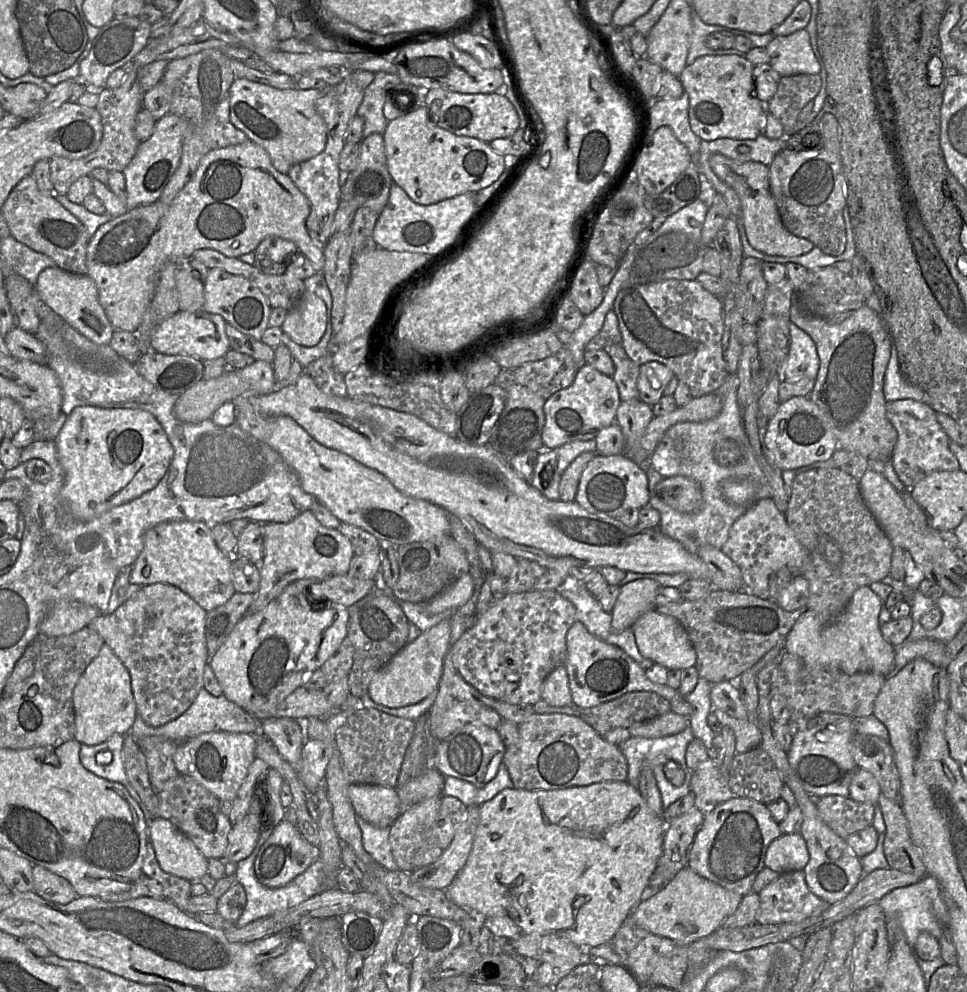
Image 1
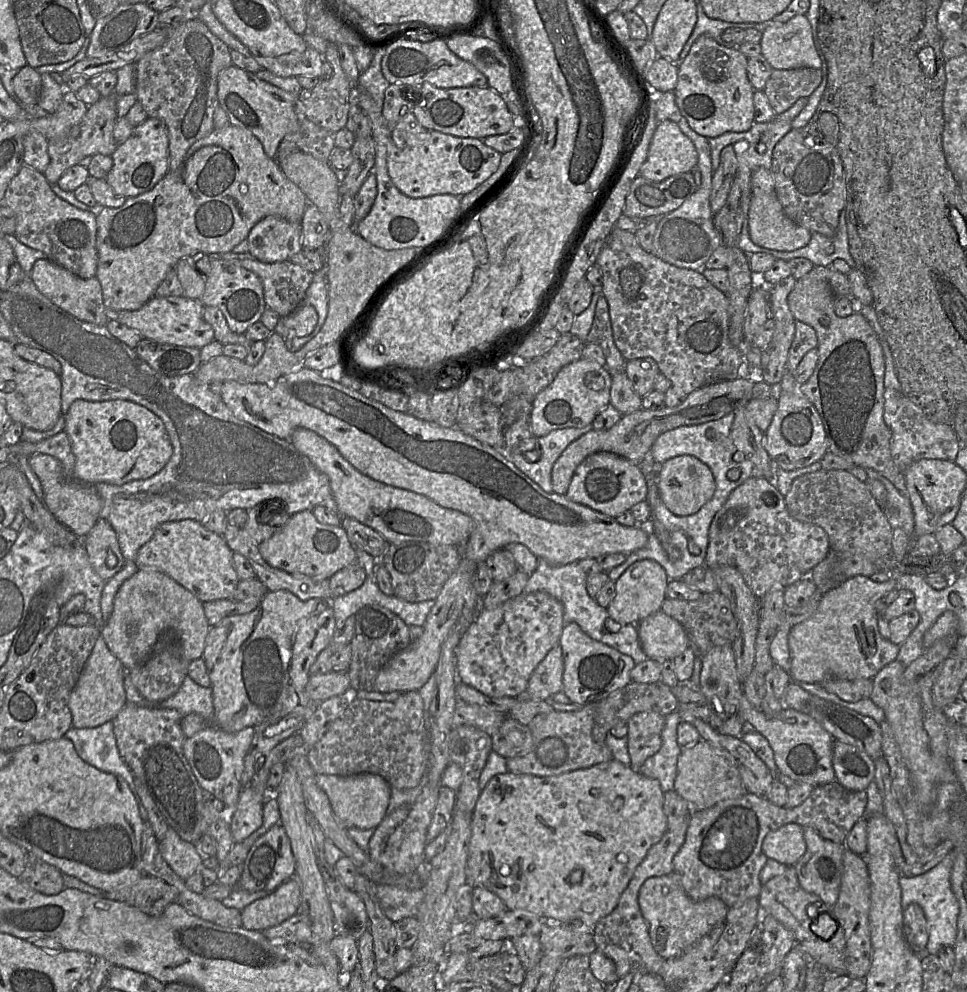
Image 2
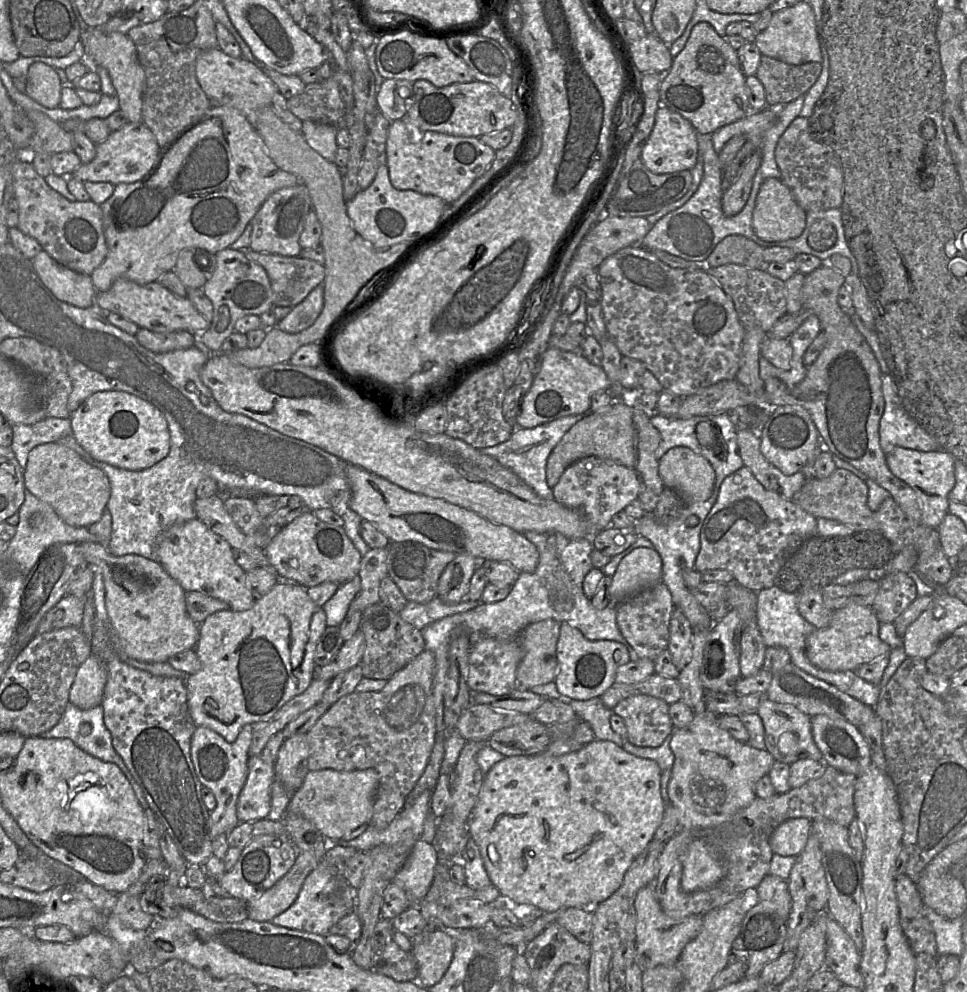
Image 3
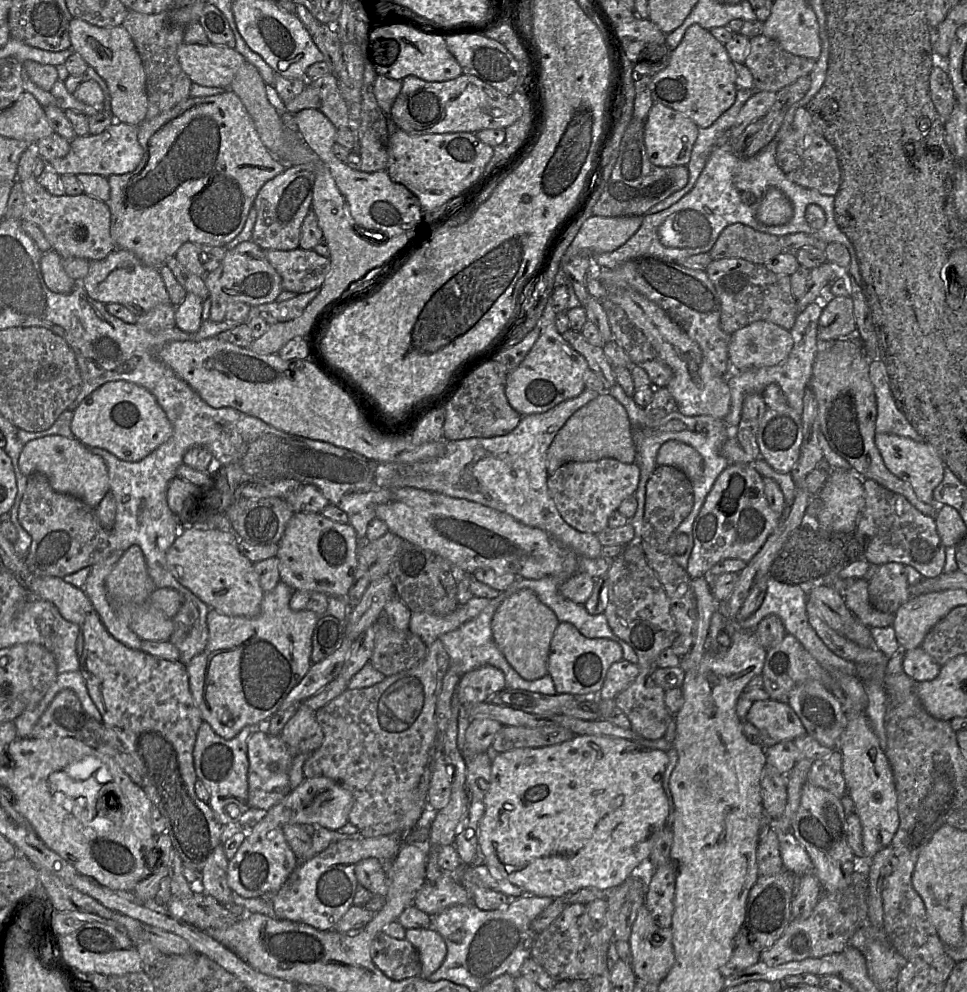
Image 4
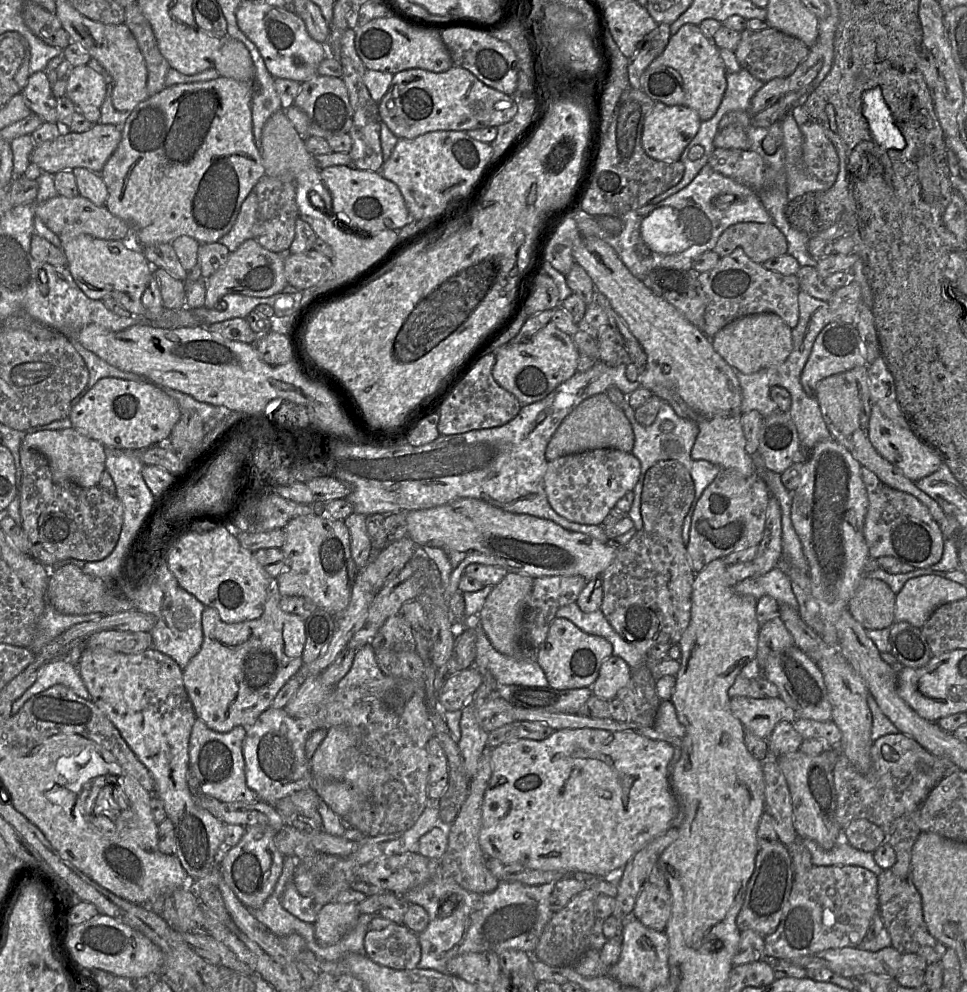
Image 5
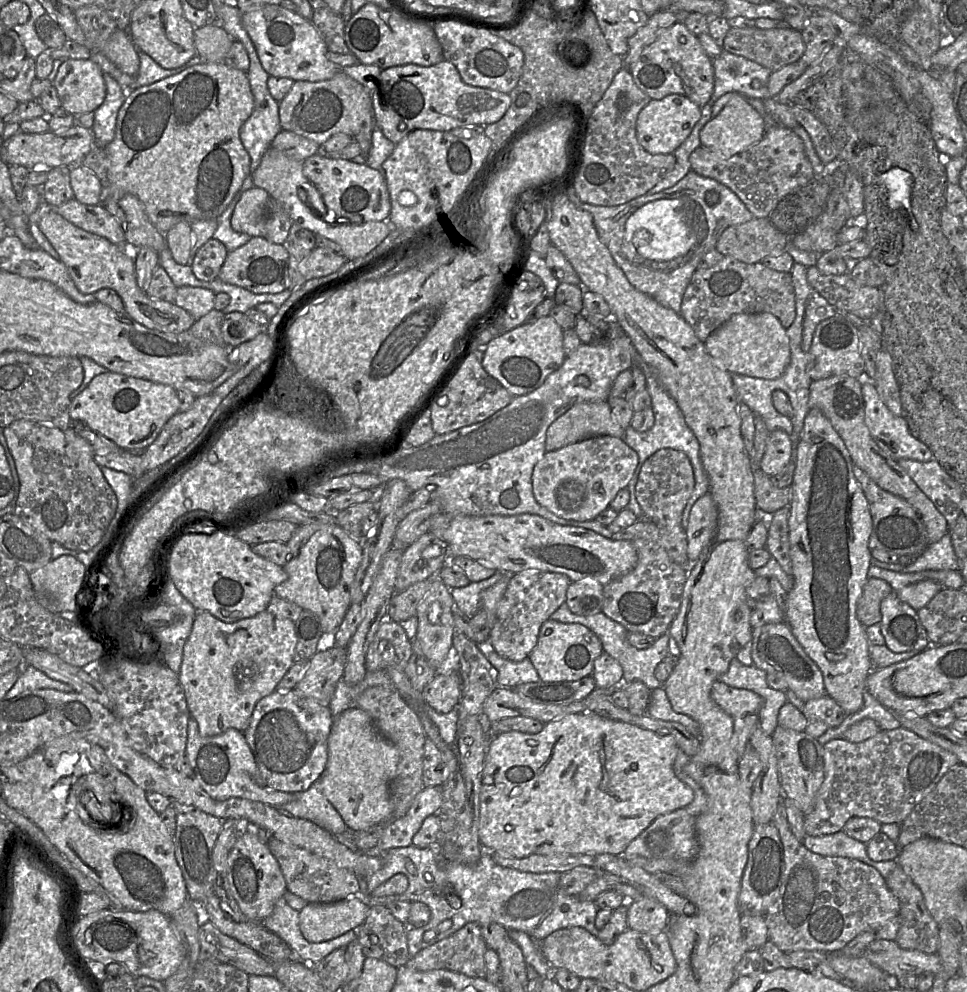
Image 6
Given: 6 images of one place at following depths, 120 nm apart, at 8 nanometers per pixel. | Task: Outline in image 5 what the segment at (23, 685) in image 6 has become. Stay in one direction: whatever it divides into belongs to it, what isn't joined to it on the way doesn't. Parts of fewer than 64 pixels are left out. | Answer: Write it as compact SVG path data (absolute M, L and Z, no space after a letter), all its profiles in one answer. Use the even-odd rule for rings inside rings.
M58 659L46 664L35 683L27 689L19 699L12 703L12 716L15 715L32 696L57 684L62 684L70 688L81 698L92 701L91 695L80 677L78 668L68 661Z

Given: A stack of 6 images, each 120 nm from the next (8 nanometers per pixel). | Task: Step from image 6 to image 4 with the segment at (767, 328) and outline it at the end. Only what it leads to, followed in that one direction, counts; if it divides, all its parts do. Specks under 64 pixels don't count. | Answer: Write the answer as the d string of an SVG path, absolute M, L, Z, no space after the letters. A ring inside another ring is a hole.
M760 320L731 334L728 356L733 371L775 366L785 361L793 348L791 332Z

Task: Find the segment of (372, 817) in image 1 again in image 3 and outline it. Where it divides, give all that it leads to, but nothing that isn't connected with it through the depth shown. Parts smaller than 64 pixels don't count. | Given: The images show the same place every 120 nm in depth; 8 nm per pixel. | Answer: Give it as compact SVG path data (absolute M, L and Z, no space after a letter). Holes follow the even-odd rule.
M332 769L309 771L302 786L291 795L287 811L309 820L326 839L339 840L344 834L368 825L379 777L374 769L339 772Z

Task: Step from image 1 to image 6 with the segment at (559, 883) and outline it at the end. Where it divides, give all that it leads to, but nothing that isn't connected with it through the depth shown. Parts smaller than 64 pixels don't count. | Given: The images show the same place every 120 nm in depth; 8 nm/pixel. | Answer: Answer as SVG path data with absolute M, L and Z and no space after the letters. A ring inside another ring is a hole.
M593 712L569 713L545 724L537 734L510 731L491 739L482 774L480 792L479 840L484 849L505 857L524 858L539 855L598 855L621 856L628 845L658 816L685 808L694 799L691 787L679 780L673 764L680 748L672 735L661 735L636 725L601 717Z

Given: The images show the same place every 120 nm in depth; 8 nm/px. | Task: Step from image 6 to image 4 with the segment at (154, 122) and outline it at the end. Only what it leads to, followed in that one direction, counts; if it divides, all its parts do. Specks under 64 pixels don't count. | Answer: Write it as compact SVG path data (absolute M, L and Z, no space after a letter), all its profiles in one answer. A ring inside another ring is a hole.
M226 89L223 93L213 96L189 97L170 110L152 119L143 120L137 127L138 141L144 150L143 158L133 172L107 177L110 186L110 197L105 203L110 210L110 233L115 247L132 252L145 265L158 270L166 265L168 259L175 257L177 250L186 242L191 242L198 246L225 247L242 231L249 211L254 205L255 198L261 187L267 181L286 170L286 167L265 147L244 104L231 89Z

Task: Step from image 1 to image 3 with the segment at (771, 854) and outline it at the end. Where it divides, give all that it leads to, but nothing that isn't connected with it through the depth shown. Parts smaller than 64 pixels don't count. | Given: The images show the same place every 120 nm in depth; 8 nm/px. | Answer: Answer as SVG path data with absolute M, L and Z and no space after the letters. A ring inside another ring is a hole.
M791 818L782 822L770 836L769 844L774 854L798 856L805 848L811 821L807 818Z

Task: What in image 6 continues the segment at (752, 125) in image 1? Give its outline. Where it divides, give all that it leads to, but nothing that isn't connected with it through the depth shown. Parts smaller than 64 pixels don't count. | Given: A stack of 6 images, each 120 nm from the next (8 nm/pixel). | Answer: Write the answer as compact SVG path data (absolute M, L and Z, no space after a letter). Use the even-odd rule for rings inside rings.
M681 21L660 31L654 42L645 47L639 59L630 66L630 73L635 84L651 99L680 94L702 108L714 91L713 60L703 49L699 38Z

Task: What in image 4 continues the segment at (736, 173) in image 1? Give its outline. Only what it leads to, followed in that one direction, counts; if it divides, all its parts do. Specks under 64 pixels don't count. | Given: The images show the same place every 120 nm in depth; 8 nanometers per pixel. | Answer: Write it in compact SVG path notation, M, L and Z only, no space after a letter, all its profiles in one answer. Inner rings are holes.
M770 188L762 198L756 217L766 226L780 226L793 217L790 199L778 188Z

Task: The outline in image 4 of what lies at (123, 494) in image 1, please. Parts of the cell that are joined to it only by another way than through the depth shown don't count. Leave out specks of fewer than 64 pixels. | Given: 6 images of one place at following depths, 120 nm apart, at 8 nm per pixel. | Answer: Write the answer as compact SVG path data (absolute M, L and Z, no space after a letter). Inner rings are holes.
M113 381L94 390L79 404L73 412L71 431L87 447L104 449L126 462L138 462L169 439L172 425L147 389L127 381Z

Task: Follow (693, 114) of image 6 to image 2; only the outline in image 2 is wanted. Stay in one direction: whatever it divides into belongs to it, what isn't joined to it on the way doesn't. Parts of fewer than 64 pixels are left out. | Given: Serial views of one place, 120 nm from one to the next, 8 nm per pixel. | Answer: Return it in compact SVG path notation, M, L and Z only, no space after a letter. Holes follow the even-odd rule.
M671 120L658 123L647 145L647 158L639 170L639 175L647 179L660 182L697 168L698 153L693 142Z

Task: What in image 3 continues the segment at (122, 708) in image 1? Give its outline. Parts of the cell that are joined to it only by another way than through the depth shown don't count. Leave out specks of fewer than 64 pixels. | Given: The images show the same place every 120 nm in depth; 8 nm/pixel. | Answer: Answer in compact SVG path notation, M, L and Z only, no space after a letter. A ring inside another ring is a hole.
M91 654L79 667L70 689L69 702L81 710L101 705L107 681L103 661Z

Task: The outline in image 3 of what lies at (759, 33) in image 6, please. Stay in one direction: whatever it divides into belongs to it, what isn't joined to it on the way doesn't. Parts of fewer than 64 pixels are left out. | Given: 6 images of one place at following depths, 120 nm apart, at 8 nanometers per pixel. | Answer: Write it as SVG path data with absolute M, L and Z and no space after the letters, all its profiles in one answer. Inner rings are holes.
M762 54L756 76L764 86L768 104L777 105L805 95L821 71L820 62L789 64Z

